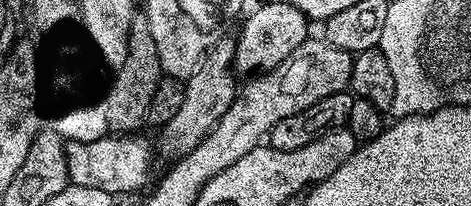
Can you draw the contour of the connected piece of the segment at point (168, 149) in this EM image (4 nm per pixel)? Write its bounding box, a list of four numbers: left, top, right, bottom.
[158,41,238,159]

